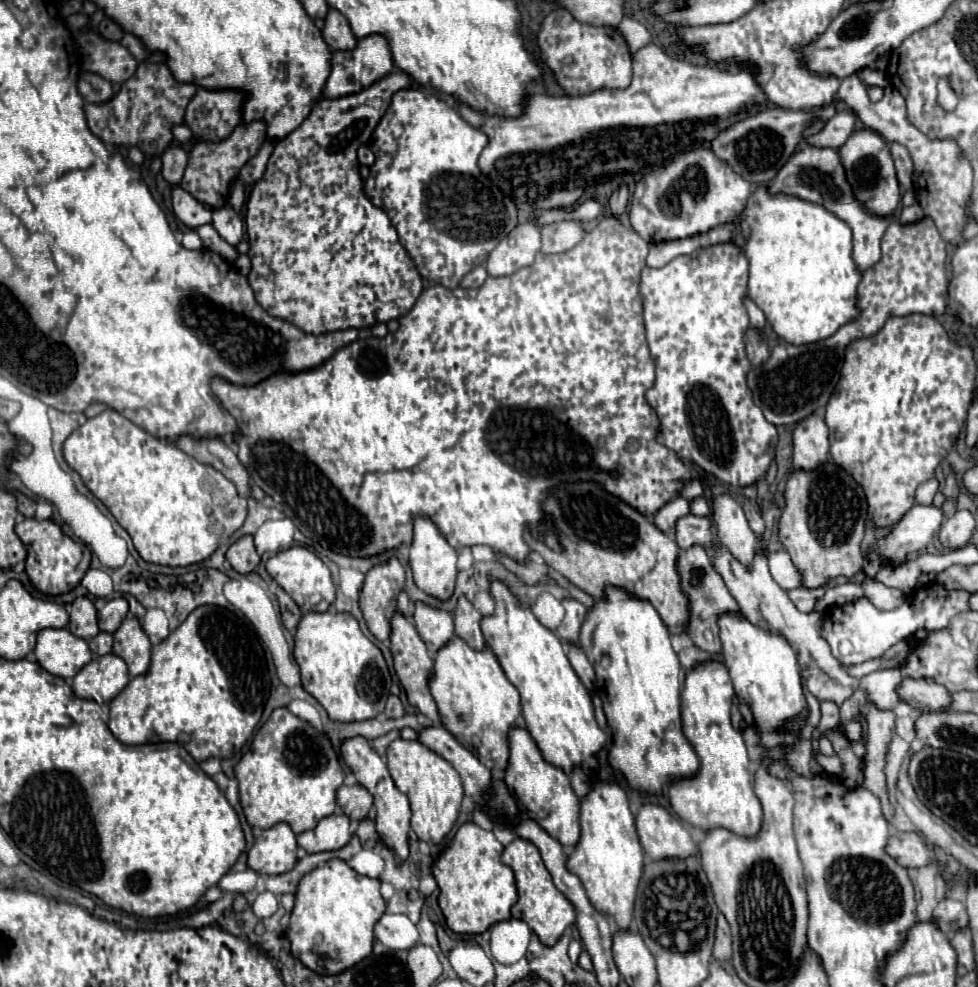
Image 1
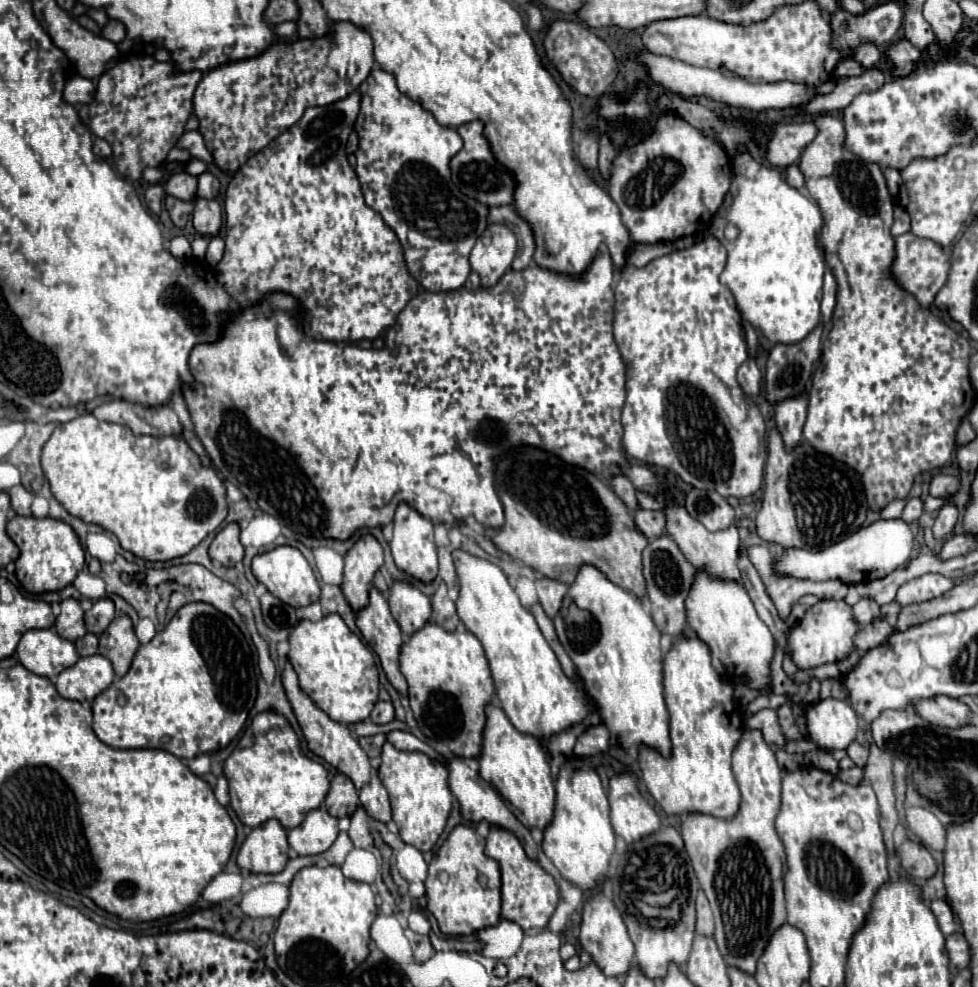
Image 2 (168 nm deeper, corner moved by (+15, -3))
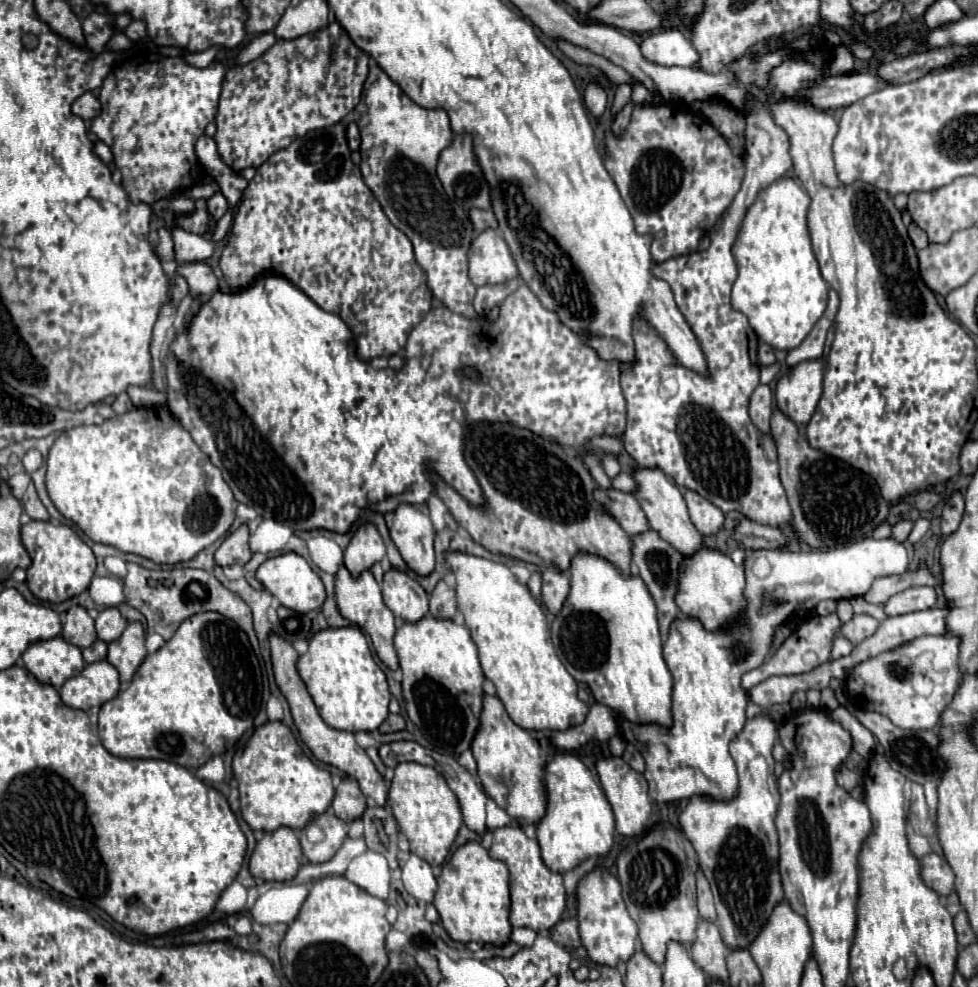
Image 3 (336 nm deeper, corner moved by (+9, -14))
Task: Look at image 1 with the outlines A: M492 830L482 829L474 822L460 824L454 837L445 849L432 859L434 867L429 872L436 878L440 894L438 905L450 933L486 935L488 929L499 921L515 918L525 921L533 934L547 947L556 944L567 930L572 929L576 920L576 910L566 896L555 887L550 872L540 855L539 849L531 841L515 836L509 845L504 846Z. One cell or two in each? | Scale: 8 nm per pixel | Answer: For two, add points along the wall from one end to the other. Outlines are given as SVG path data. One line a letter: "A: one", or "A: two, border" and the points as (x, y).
A: two, border (504, 846), (501, 860), (513, 873), (517, 891), (517, 898), (510, 908), (511, 917)

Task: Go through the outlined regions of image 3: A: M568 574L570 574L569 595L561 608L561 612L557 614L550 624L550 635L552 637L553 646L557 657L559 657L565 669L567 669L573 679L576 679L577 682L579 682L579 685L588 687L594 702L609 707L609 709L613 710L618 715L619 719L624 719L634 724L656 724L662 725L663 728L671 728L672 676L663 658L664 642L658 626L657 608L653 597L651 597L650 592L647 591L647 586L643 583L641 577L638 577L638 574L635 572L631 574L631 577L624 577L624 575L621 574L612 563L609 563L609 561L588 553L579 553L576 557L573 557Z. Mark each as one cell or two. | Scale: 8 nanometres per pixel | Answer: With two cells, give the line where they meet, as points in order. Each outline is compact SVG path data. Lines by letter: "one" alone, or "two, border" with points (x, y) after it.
A: one

